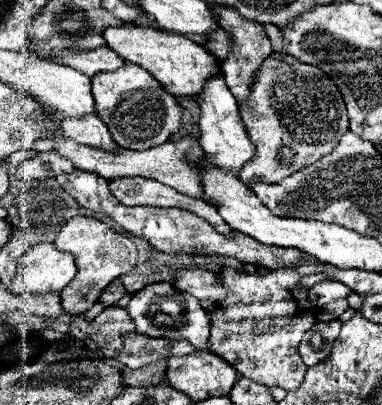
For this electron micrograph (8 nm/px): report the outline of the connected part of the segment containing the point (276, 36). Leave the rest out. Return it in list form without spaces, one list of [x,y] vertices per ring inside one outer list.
[[[265,24],[264,34],[270,38],[274,52],[280,52],[280,50],[284,48],[284,36],[282,36],[282,32],[280,32],[276,26],[272,24]]]

